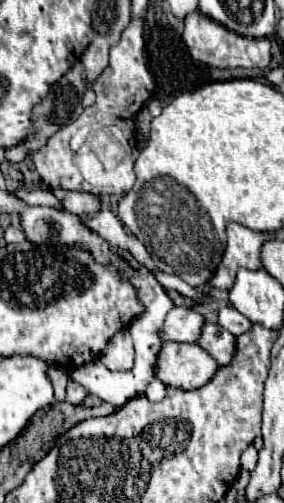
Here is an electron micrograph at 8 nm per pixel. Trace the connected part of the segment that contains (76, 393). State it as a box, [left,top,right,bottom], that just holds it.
[65,380,89,404]

